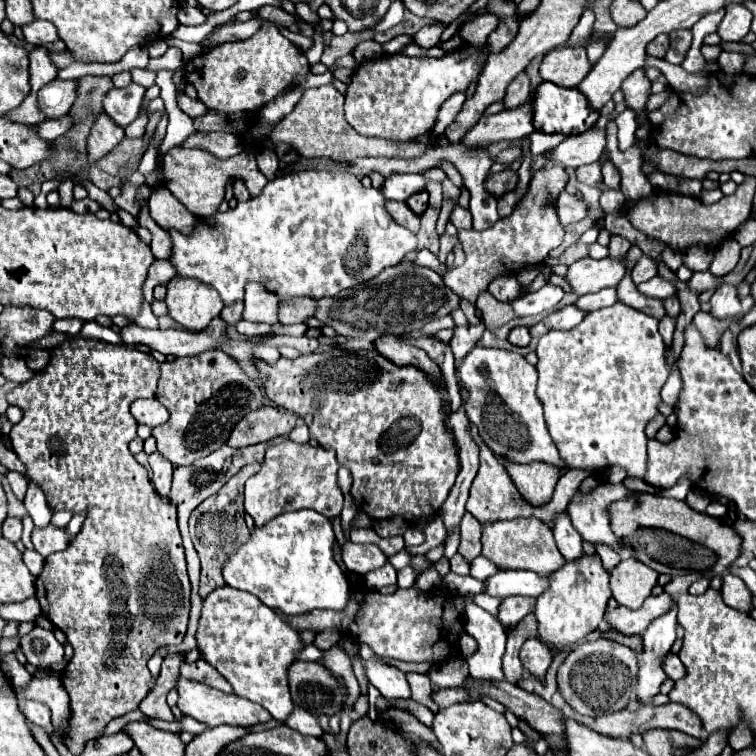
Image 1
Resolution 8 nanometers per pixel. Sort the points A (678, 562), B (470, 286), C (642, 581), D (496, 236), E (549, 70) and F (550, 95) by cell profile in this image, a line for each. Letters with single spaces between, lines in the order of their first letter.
A
B D
C
E
F

